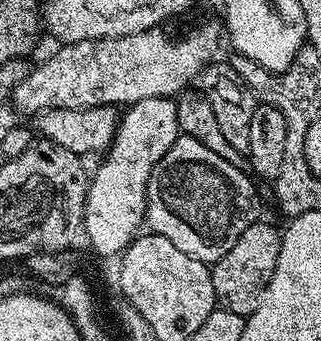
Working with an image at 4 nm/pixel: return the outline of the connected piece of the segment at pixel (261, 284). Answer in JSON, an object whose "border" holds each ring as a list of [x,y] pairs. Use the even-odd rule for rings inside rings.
{"border":[[[258,222],[247,226],[243,234],[239,234],[239,242],[223,254],[216,264],[212,265],[213,289],[218,305],[231,314],[247,317],[259,306],[259,298],[263,298],[263,290],[267,290],[267,282],[271,282],[271,274],[275,274],[275,262],[279,262],[281,249],[280,231],[276,232],[269,224]]]}

